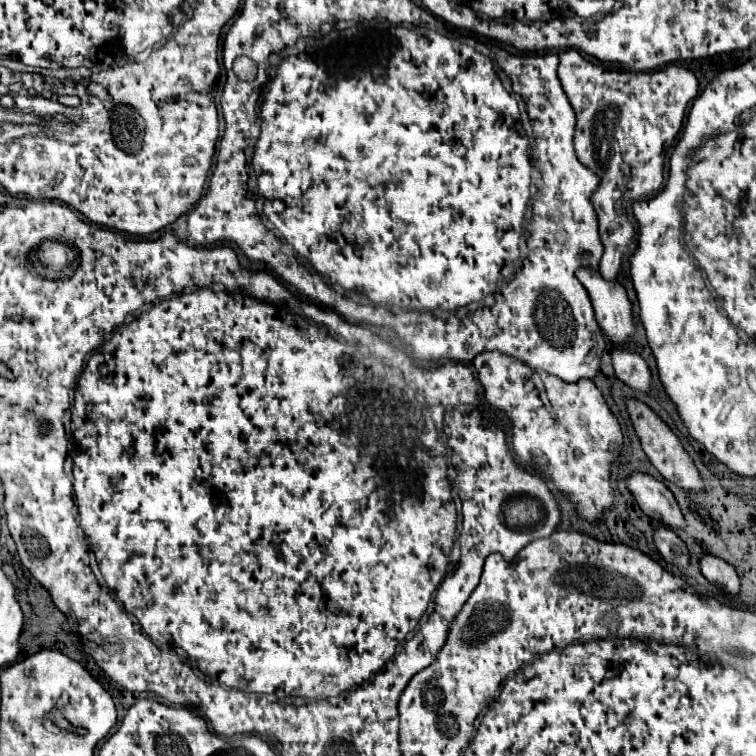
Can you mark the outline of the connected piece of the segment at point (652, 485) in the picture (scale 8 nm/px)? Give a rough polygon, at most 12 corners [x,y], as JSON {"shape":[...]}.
{"shape":[[632,472],[626,486],[652,520],[684,526],[672,492],[654,476]]}

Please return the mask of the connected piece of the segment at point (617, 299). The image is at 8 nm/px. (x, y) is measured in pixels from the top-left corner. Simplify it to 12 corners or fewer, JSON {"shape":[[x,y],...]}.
{"shape":[[592,268],[576,278],[590,294],[600,328],[612,342],[634,332],[624,286]]}

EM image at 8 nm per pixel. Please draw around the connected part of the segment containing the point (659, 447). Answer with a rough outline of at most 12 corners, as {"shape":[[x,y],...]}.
{"shape":[[626,400],[654,468],[686,490],[702,478],[676,434],[644,404]]}

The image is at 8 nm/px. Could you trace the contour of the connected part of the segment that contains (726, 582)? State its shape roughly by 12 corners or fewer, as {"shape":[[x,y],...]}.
{"shape":[[710,554],[700,558],[706,580],[728,592],[740,590],[734,566]]}

